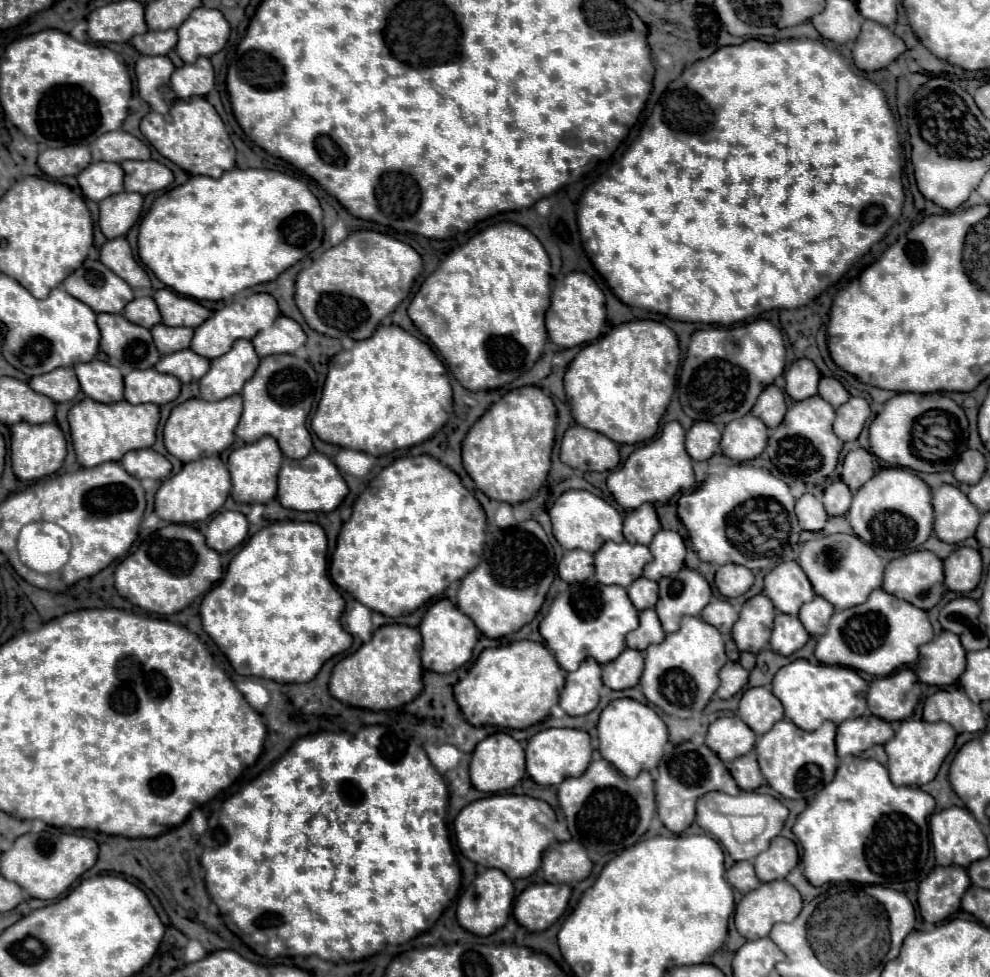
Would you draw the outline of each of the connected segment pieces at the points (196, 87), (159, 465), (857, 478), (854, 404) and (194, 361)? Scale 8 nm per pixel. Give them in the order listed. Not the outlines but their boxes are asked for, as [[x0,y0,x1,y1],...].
[[171,57,213,99],[121,449,171,479],[841,449,875,493],[833,397,871,441],[155,349,209,383]]

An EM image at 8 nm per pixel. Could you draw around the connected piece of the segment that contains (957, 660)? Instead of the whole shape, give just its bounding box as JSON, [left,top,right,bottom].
[917,631,965,687]

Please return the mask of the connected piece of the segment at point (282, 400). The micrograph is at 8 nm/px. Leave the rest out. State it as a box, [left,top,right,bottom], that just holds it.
[235,355,317,457]

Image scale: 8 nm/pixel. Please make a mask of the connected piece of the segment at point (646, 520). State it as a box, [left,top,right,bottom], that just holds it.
[623,505,661,545]

